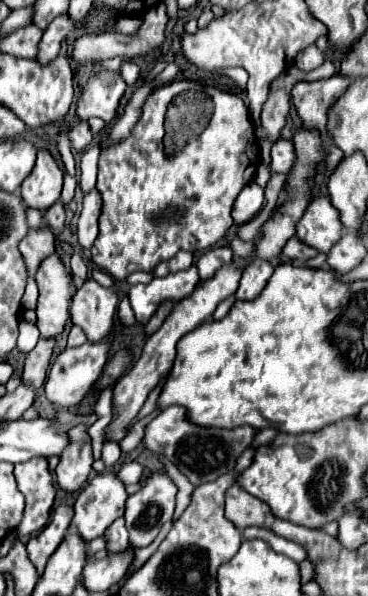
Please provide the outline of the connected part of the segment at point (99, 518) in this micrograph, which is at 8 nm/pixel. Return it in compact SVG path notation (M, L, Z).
M116 473L96 475L78 495L74 503L72 529L84 541L92 541L114 523L114 519L124 515L126 509L126 487L116 477Z

